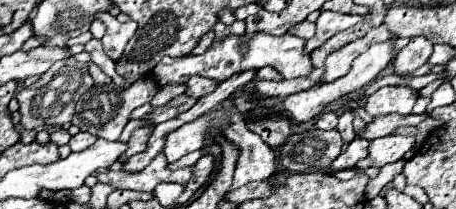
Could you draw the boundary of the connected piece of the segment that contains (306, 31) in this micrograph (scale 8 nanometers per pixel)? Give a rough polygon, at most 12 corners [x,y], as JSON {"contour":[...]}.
{"contour":[[303,23],[291,27],[289,33],[301,39],[315,35],[315,23]]}

